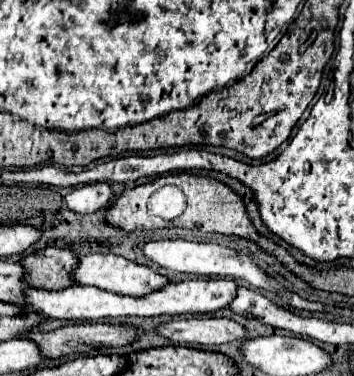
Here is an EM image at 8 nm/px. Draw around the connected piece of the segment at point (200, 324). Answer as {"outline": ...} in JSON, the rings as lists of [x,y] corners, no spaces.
{"outline":[[[208,317],[208,319],[182,319],[170,321],[158,327],[160,335],[176,343],[198,343],[198,345],[224,345],[232,341],[244,341],[246,329],[228,317]]]}

